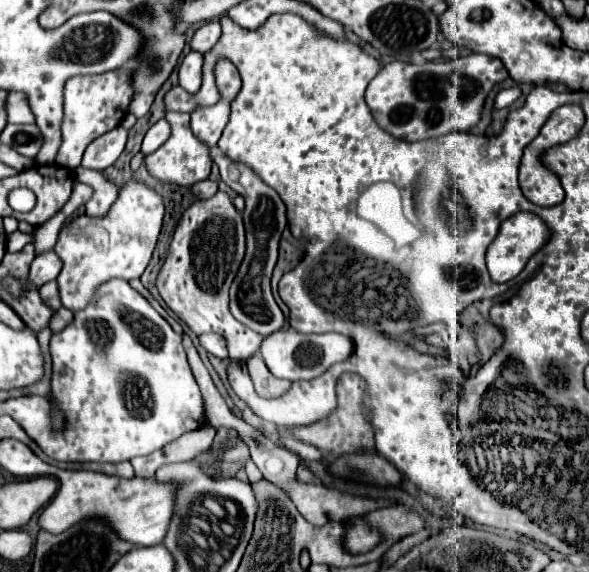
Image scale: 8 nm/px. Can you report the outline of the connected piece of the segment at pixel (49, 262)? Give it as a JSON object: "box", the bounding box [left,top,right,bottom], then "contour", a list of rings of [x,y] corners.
{"box":[28,251,62,287],"contour":[[[48,251],[44,255],[38,255],[34,261],[32,261],[32,267],[30,267],[30,273],[28,273],[28,281],[34,285],[34,287],[42,287],[44,283],[48,281],[54,281],[58,277],[62,269],[62,263],[60,259]]]}

